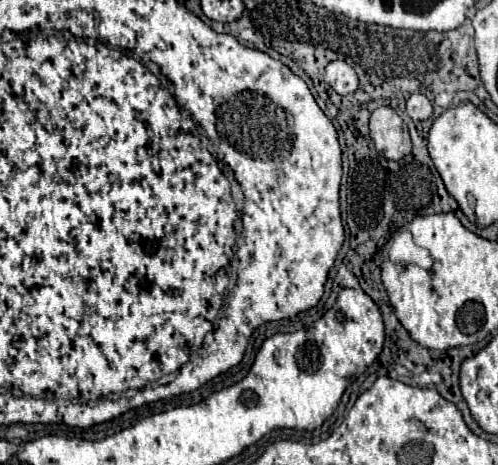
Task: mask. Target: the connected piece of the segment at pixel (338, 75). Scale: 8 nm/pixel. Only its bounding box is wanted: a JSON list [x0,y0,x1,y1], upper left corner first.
[325,60,359,94]

